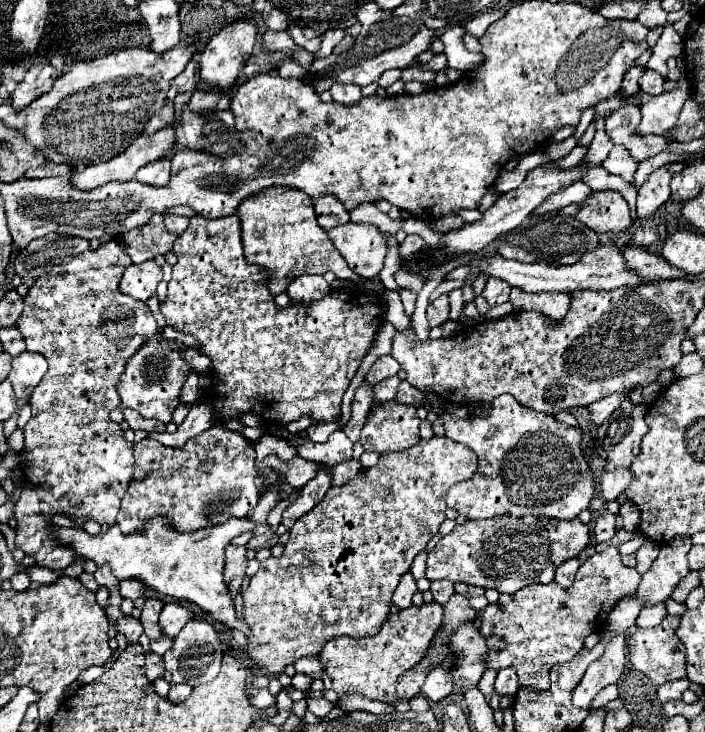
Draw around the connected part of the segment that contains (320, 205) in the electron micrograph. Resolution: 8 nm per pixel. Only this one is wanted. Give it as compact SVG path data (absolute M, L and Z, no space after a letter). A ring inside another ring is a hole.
M319 196L315 200L315 216L325 230L331 230L335 226L349 222L349 212L335 196Z

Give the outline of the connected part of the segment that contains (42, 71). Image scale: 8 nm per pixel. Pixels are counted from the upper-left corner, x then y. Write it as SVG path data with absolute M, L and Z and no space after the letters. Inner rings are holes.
M51 64L31 66L25 74L25 80L21 84L17 84L17 88L11 96L13 108L15 110L25 108L29 102L33 102L33 98L39 98L41 94L45 94L53 86L55 78L57 78L57 70Z

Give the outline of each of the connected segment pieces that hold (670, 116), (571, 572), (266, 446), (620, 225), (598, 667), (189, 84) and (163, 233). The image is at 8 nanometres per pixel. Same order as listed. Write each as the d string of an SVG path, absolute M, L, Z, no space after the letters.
M679 80L675 90L663 92L659 96L649 96L641 90L637 94L629 96L629 100L639 102L639 108L641 108L641 114L643 114L643 120L641 120L637 130L641 130L643 134L665 136L663 130L673 128L677 114L681 112L681 106L683 106L687 96L689 96L687 80Z
M573 558L573 560L563 562L563 564L557 568L557 572L555 572L555 582L557 582L559 586L563 586L563 588L569 588L569 586L573 584L573 578L575 578L575 574L579 572L579 568L581 568L579 558Z
M263 434L261 440L255 442L253 446L255 446L255 452L257 452L257 462L261 462L269 454L277 454L281 460L293 460L295 456L299 456L297 448L289 446L283 438L271 436L271 434Z
M613 190L593 192L585 202L581 202L577 218L597 234L621 232L631 224L627 202L619 192Z
M617 634L609 640L607 650L601 658L597 658L585 672L583 680L575 686L571 698L577 708L589 710L595 696L603 690L603 686L609 686L617 682L621 672L625 670L625 636Z
M191 60L191 62L185 66L185 70L171 80L171 86L173 86L173 84L175 84L177 92L189 92L189 90L193 90L195 84L197 84L197 62Z
M153 214L151 220L141 228L133 228L125 234L115 236L117 244L131 256L133 264L151 260L157 254L167 254L171 250L175 238L177 236L173 236L165 230L161 214Z

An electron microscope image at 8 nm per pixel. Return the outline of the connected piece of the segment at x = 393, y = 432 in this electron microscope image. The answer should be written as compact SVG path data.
M397 402L371 406L365 436L361 436L365 450L377 454L401 452L415 446L419 440L419 418L413 406Z

